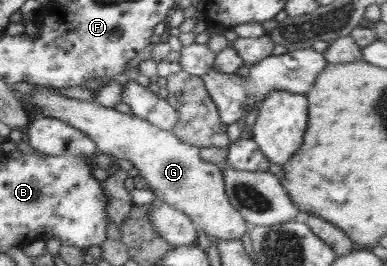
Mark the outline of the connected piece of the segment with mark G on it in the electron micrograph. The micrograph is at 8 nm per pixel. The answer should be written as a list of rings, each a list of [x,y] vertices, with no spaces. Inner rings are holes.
[[[38,86],[34,96],[24,98],[24,109],[31,118],[51,117],[83,131],[96,143],[97,153],[112,155],[112,159],[132,161],[134,174],[142,176],[149,189],[156,195],[156,203],[164,203],[182,212],[197,227],[218,240],[241,241],[251,226],[230,204],[219,165],[208,163],[200,157],[201,148],[188,145],[172,131],[164,131],[136,115],[122,113],[115,108],[102,107],[95,101],[66,98],[58,94],[58,88]]]

